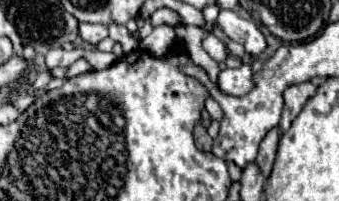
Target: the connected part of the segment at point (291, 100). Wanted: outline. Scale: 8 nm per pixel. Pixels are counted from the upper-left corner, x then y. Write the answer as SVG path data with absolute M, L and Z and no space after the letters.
M299 83L299 85L291 85L287 87L287 91L283 93L285 97L285 107L283 107L283 115L281 115L281 123L279 127L283 131L289 129L291 121L299 115L299 111L303 109L303 105L307 103L307 99L311 99L315 95L317 87L313 83Z

